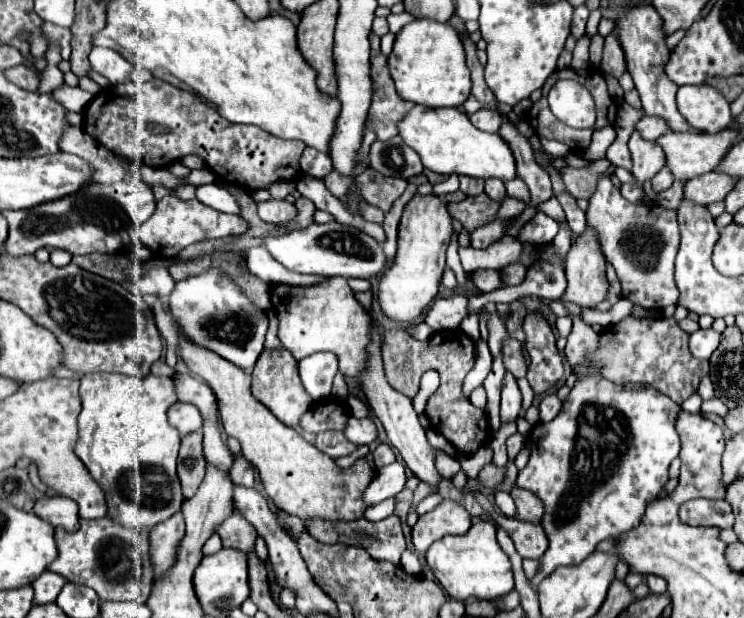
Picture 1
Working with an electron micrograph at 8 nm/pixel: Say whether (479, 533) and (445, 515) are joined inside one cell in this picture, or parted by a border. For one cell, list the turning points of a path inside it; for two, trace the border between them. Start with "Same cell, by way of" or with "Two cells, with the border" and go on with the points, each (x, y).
Two cells, with the border (425, 556), (426, 552), (428, 551), (428, 548), (436, 540), (440, 540), (440, 538), (443, 538), (447, 535), (465, 534), (472, 527), (472, 524)

